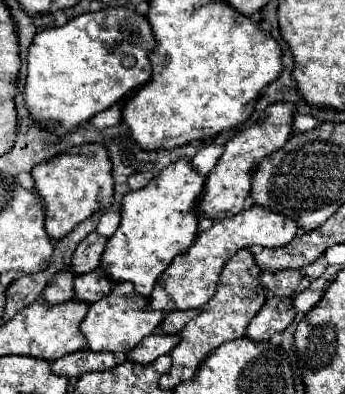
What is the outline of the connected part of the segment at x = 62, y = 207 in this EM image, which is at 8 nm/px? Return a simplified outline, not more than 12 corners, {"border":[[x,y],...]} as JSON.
{"border":[[85,143],[31,171],[61,239],[113,203],[111,161]]}

